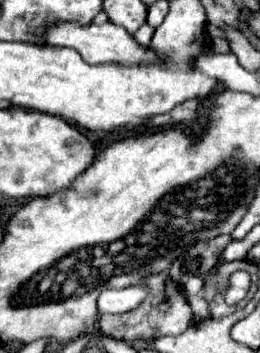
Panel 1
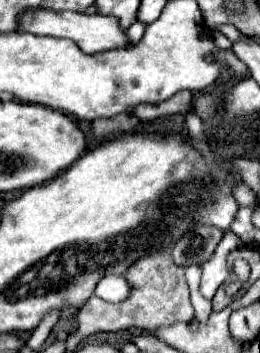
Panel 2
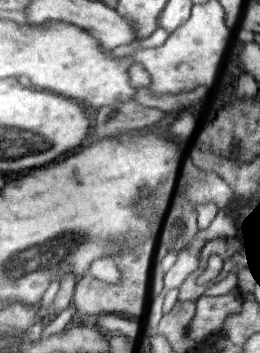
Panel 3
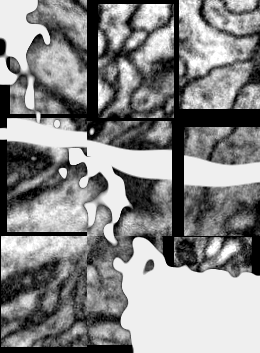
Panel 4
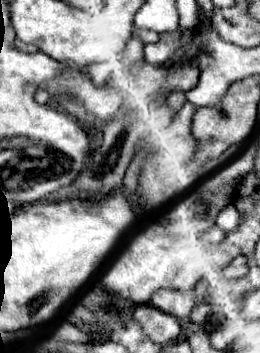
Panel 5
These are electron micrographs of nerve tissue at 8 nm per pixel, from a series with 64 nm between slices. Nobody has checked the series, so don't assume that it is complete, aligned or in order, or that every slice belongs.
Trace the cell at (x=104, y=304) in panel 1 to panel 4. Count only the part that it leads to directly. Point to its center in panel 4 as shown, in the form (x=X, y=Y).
(x=88, y=275)

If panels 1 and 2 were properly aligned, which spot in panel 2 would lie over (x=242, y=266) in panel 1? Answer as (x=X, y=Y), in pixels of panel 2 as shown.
(x=241, y=256)

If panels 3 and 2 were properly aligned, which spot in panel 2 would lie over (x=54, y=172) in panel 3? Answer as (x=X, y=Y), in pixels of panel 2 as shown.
(x=44, y=190)

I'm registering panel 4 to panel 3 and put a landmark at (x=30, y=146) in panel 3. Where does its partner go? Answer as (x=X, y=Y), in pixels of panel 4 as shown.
(x=27, y=168)

